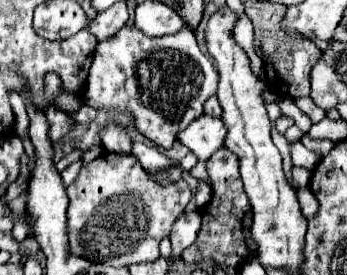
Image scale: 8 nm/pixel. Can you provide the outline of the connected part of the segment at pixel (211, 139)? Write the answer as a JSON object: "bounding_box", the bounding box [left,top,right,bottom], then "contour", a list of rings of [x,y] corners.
{"bounding_box":[178,114,228,184],"contour":[[[202,114],[198,120],[194,120],[194,124],[190,124],[186,130],[180,132],[180,136],[178,136],[180,142],[184,146],[188,146],[199,158],[196,167],[190,171],[193,177],[211,184],[206,163],[216,150],[222,148],[226,134],[228,134],[228,128],[226,128],[224,120],[206,116],[206,114]]]}

